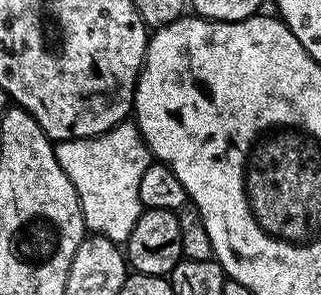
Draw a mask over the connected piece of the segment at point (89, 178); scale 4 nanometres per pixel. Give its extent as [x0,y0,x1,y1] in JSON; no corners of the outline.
[55,119,150,245]

